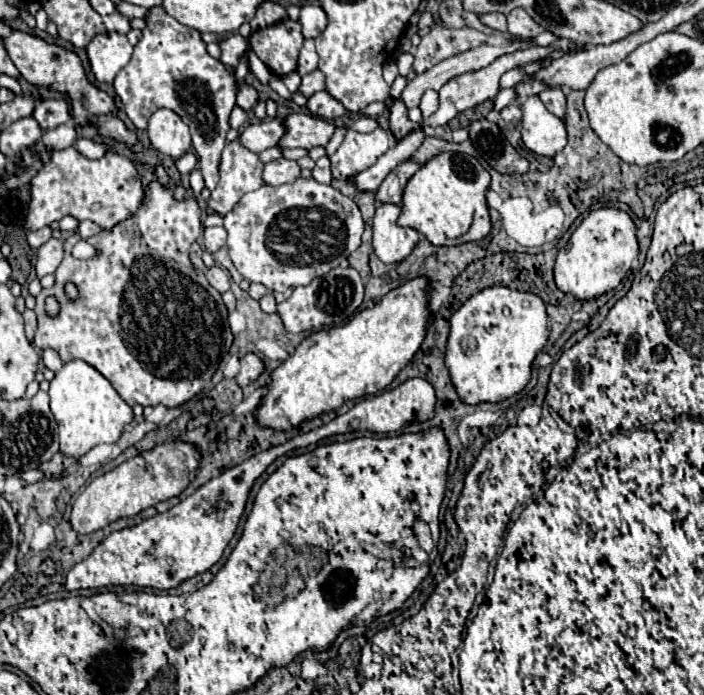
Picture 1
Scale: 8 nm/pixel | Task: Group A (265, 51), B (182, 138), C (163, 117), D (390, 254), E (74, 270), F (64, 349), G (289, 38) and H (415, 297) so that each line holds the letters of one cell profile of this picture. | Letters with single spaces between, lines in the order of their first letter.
A G
B C
D
E F
H

